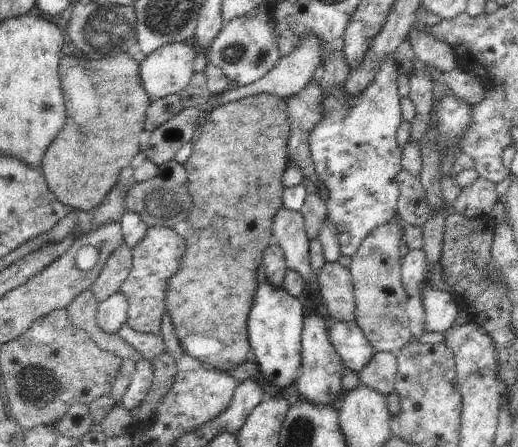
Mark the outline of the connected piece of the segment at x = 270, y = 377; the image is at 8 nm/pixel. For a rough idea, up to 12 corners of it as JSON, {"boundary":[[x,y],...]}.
{"boundary":[[257,267],[248,336],[269,392],[295,383],[303,305]]}

